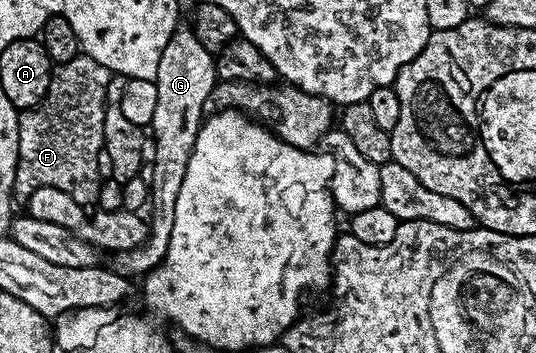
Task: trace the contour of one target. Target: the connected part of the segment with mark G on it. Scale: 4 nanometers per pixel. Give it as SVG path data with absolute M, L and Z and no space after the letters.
M180 26L161 50L161 62L154 78L157 86L157 111L153 113L150 131L155 131L153 180L149 185L149 227L147 241L133 250L121 250L110 257L109 266L117 274L128 278L142 278L165 258L169 238L173 234L173 213L177 210L177 193L185 179L185 166L193 154L199 128L203 125L205 98L217 82L215 56L201 42L194 27Z

